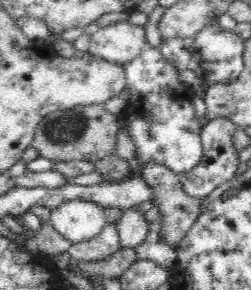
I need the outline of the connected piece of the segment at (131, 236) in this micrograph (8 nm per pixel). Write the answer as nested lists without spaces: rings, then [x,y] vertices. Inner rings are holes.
[[[135,206],[124,210],[118,218],[116,227],[121,248],[138,247],[148,237],[149,221],[144,217],[145,213],[138,211],[138,207]]]

